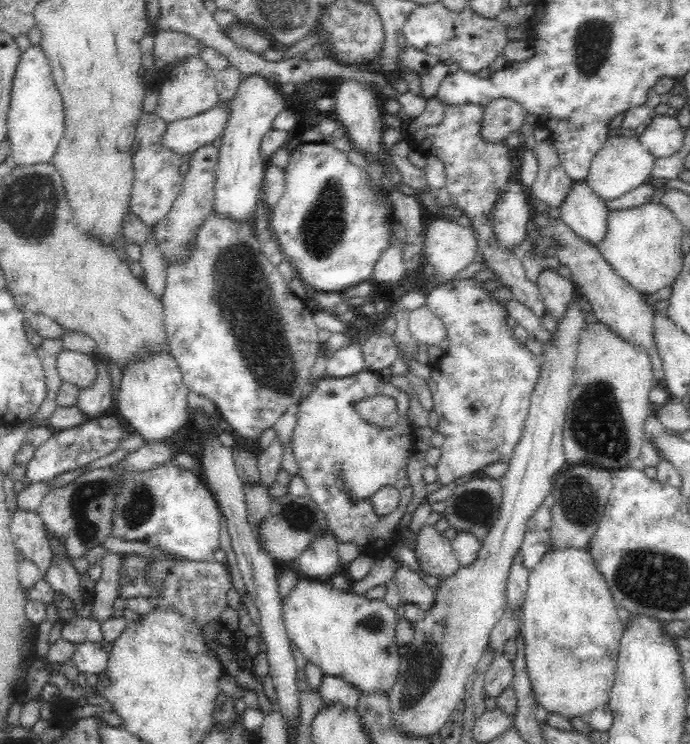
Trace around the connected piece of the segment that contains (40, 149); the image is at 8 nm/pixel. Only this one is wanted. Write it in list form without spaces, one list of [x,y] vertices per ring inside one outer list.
[[[31,45],[22,52],[16,65],[7,122],[9,161],[13,166],[51,162],[64,134],[66,120],[62,95],[54,84],[51,66],[39,45]]]

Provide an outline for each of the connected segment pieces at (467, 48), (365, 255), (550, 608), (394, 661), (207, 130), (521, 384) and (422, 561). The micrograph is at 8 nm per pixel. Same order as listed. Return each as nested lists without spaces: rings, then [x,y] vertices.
[[[440,2],[417,6],[408,16],[402,34],[406,37],[408,46],[436,56],[440,63],[458,63],[463,71],[476,73],[501,56],[504,46],[510,41],[504,24],[495,19],[477,16],[468,5],[462,12],[451,12]]]
[[[301,142],[294,150],[289,153],[289,163],[285,167],[285,189],[284,194],[280,196],[280,200],[276,203],[276,206],[270,212],[270,232],[272,237],[279,244],[279,250],[283,256],[283,259],[288,261],[291,267],[296,268],[298,276],[304,282],[304,284],[311,291],[324,291],[324,292],[341,292],[345,288],[354,286],[370,280],[372,271],[376,268],[376,262],[380,260],[382,251],[389,245],[391,239],[392,228],[389,226],[389,220],[392,218],[391,200],[388,195],[386,198],[379,198],[381,194],[369,184],[368,173],[364,168],[358,167],[351,163],[345,152],[342,152],[338,148],[334,148],[330,143],[304,143]]]
[[[586,548],[548,550],[529,572],[521,637],[537,704],[572,719],[608,703],[623,624],[604,577]]]
[[[300,575],[281,606],[290,640],[324,675],[344,679],[358,687],[360,694],[376,691],[389,694],[398,674],[401,655],[395,637],[396,612],[383,599],[368,600],[364,595],[341,592],[328,581]]]
[[[218,104],[203,114],[168,123],[159,140],[164,148],[176,154],[191,154],[222,135],[230,116],[229,104]]]
[[[470,277],[444,282],[430,290],[425,300],[426,307],[444,321],[446,339],[449,341],[448,350],[432,366],[430,376],[425,380],[432,393],[434,411],[439,417],[435,431],[445,436],[440,448],[440,461],[433,463],[442,486],[466,475],[478,474],[494,462],[509,462],[512,459],[514,447],[524,430],[530,396],[540,374],[539,358],[530,351],[530,344],[514,340],[503,303],[495,298],[492,300],[482,283]]]
[[[424,525],[416,538],[415,556],[420,569],[438,579],[452,576],[461,566],[451,541],[444,538],[435,526]]]

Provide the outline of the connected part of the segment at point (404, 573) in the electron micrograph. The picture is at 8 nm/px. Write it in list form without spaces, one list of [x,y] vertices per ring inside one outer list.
[[[409,566],[398,567],[393,578],[396,581],[399,596],[406,603],[417,605],[424,611],[433,608],[435,604],[435,590],[428,586],[422,577],[411,570]]]

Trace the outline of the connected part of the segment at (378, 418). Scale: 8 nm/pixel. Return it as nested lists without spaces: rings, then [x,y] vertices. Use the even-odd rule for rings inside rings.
[[[388,395],[363,398],[355,404],[355,409],[364,420],[380,428],[392,428],[399,418],[396,400]]]

